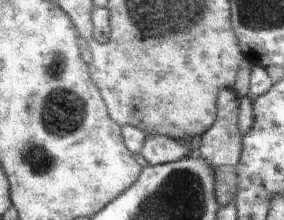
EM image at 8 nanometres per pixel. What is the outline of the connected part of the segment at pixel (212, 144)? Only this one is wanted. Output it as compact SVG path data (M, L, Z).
M233 88L221 90L219 92L216 122L212 129L200 139L200 145L196 153L207 159L215 168L227 165L234 167L240 163L240 154L243 150L243 140L239 130L239 107L241 102L242 99Z

